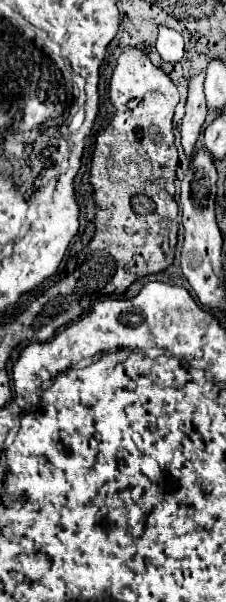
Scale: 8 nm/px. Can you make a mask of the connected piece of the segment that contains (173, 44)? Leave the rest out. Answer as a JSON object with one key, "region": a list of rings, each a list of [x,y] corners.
{"region":[[[160,26],[158,28],[158,40],[156,40],[156,50],[166,62],[178,62],[184,56],[184,40],[182,34],[168,28]]]}

